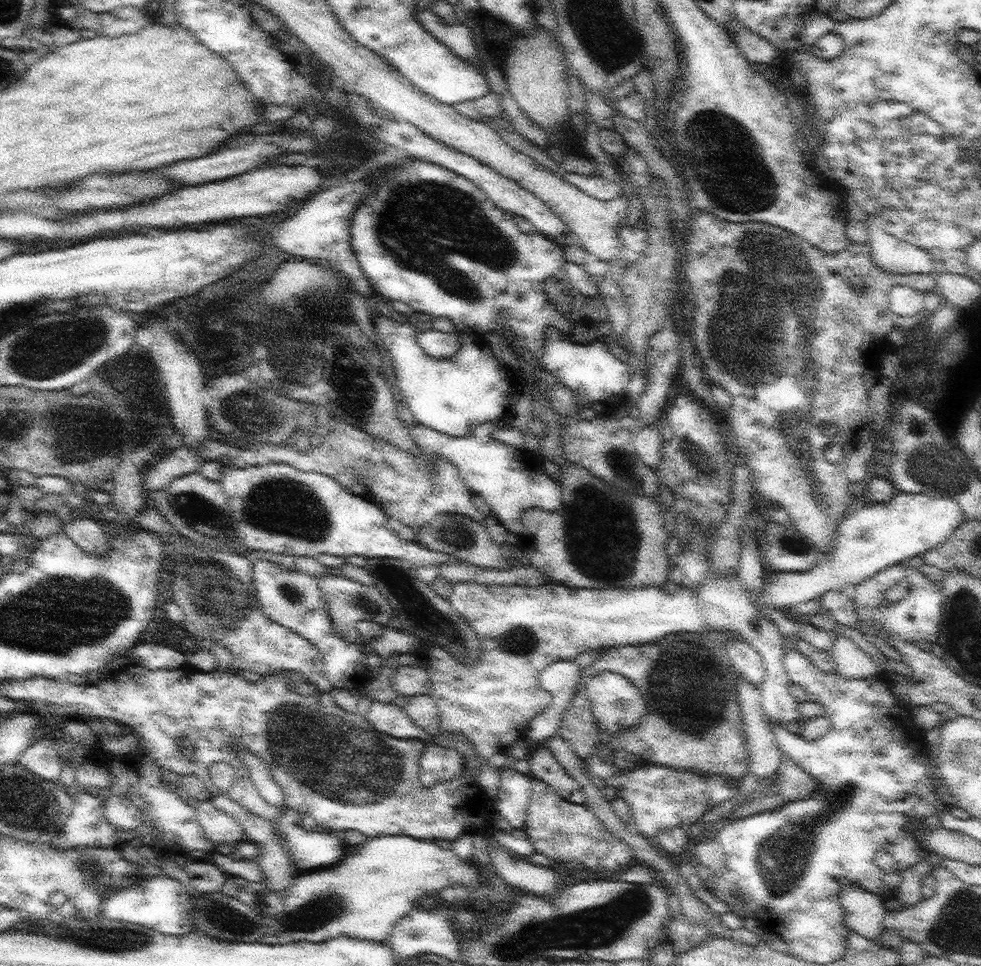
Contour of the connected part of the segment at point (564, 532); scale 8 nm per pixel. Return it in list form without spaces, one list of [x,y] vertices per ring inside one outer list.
[[[569,461],[561,466],[560,471],[564,475],[559,482],[563,504],[556,512],[558,516],[550,516],[548,520],[530,520],[530,510],[522,514],[525,537],[531,540],[529,562],[553,582],[570,588],[665,587],[673,565],[667,553],[670,532],[664,527],[662,504],[656,500],[656,496],[624,496],[616,486],[607,484],[602,478],[594,477],[590,470]]]

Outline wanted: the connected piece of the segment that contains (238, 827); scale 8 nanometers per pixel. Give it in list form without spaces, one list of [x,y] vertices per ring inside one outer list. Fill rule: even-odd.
[[[212,798],[199,801],[195,808],[198,820],[208,839],[214,846],[216,844],[232,844],[245,838],[246,832],[236,817],[223,813],[214,806]]]

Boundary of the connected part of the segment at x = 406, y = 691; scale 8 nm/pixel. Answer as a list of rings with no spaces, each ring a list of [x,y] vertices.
[[[421,663],[412,666],[400,665],[396,669],[393,687],[402,696],[429,694],[431,688],[430,676]]]

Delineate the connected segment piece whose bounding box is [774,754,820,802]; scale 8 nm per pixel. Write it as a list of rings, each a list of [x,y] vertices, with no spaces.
[[[782,754],[780,760],[780,772],[774,785],[778,787],[778,795],[788,802],[806,800],[814,796],[814,792],[820,788],[818,780],[814,779],[801,766],[798,766],[792,758]]]

